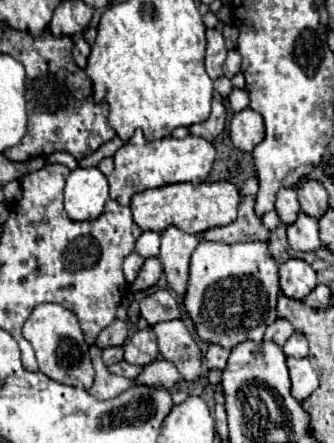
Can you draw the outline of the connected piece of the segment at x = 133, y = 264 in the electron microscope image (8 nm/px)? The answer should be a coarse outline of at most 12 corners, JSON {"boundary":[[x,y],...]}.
{"boundary":[[138,253],[124,259],[122,271],[130,285],[134,283],[144,259]]}

